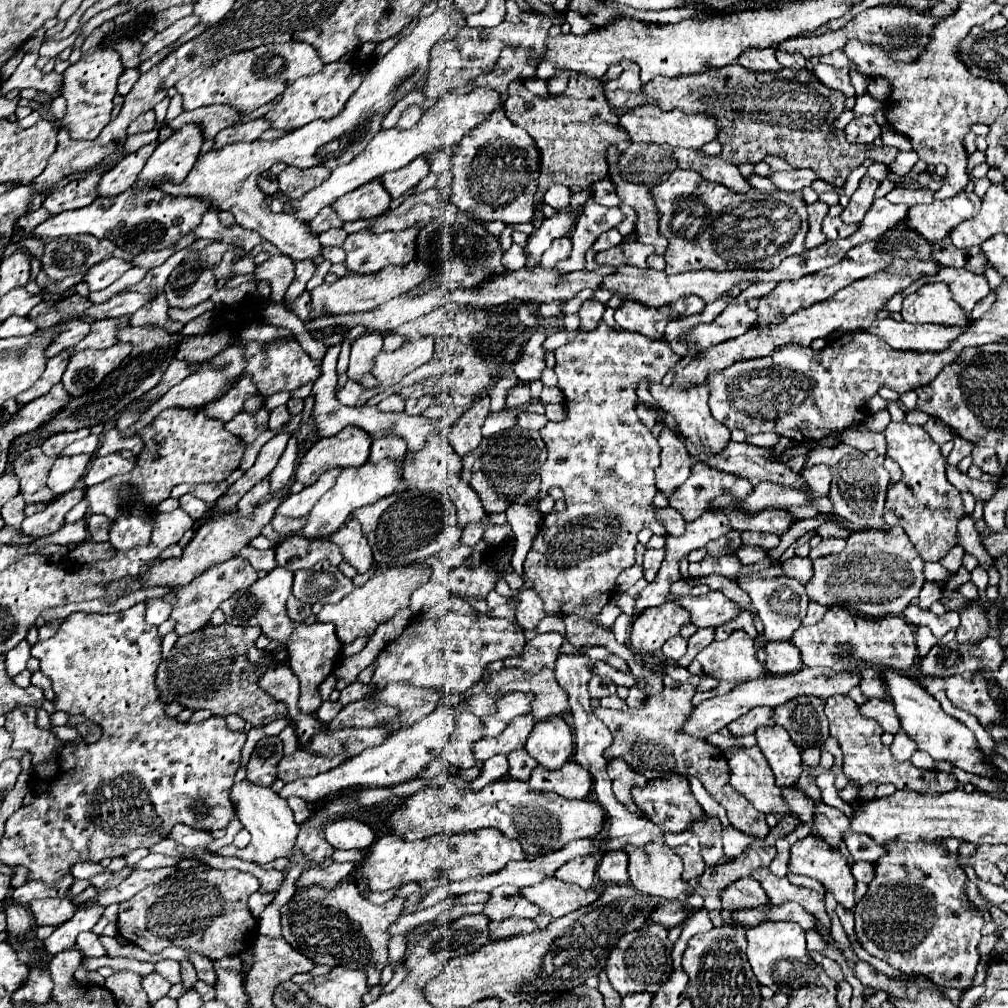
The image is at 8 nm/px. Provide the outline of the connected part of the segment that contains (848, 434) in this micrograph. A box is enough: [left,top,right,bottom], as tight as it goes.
[841,425,887,455]

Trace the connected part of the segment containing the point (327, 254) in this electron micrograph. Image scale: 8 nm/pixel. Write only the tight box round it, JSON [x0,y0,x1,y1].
[323,247,345,263]

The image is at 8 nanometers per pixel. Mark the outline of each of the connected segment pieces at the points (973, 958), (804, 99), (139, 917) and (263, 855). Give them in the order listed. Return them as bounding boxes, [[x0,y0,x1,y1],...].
[[855,843,983,989],[605,65,899,187],[119,867,259,961],[206,779,309,937]]

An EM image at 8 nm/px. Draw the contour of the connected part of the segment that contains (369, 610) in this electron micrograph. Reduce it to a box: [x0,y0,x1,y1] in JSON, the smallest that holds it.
[317,565,431,643]

